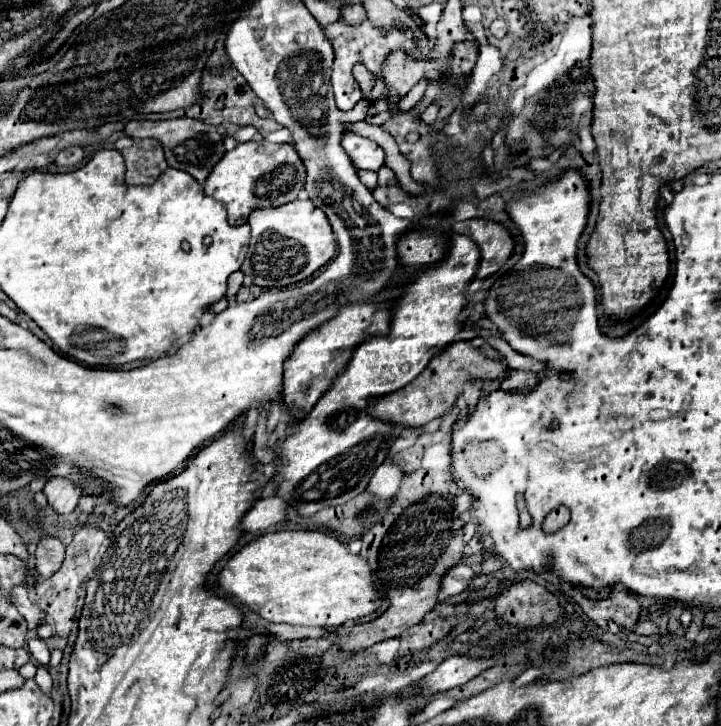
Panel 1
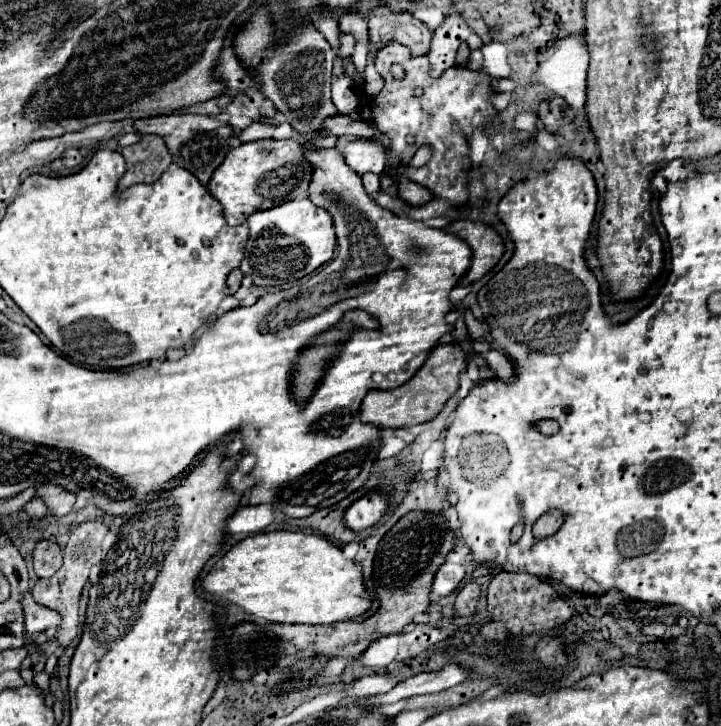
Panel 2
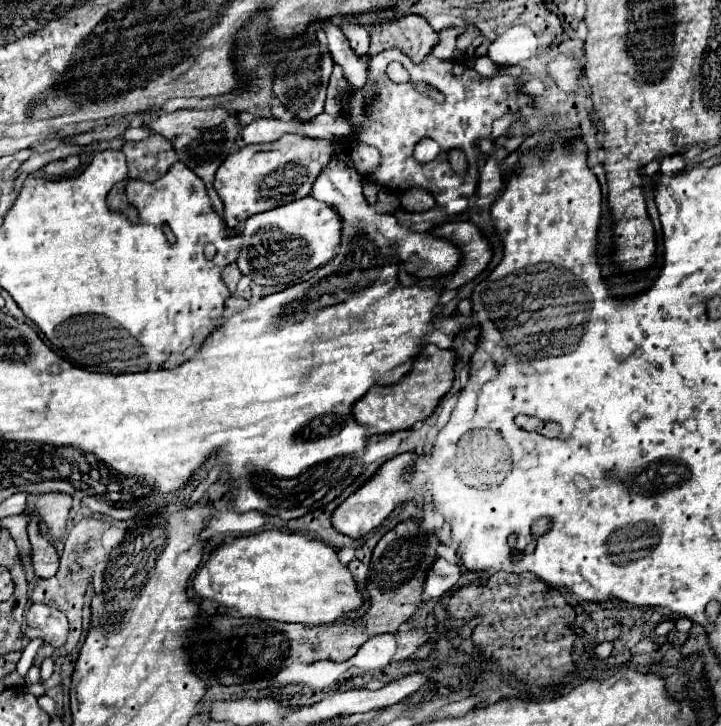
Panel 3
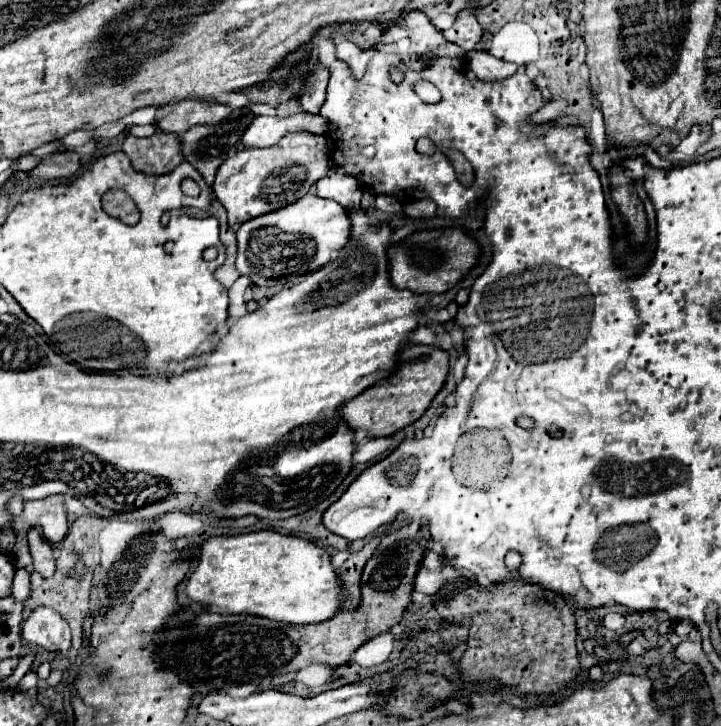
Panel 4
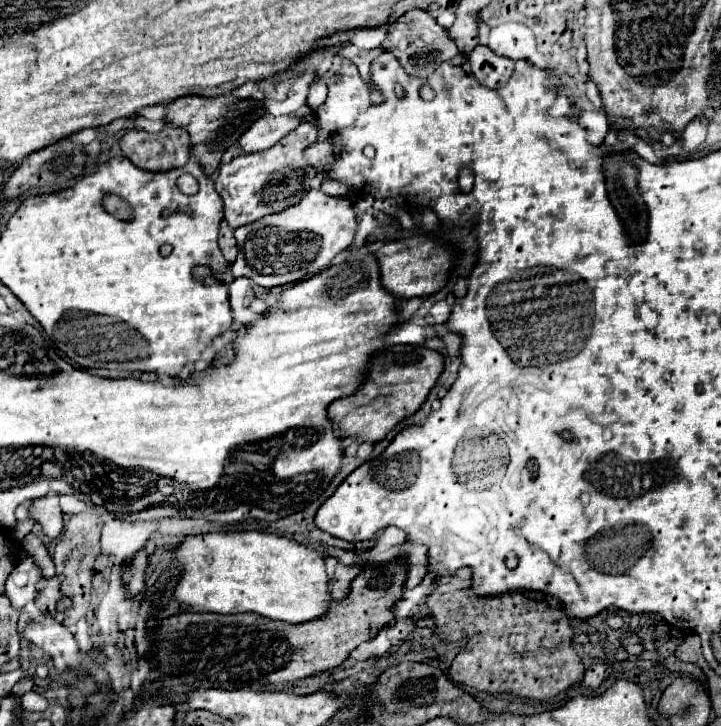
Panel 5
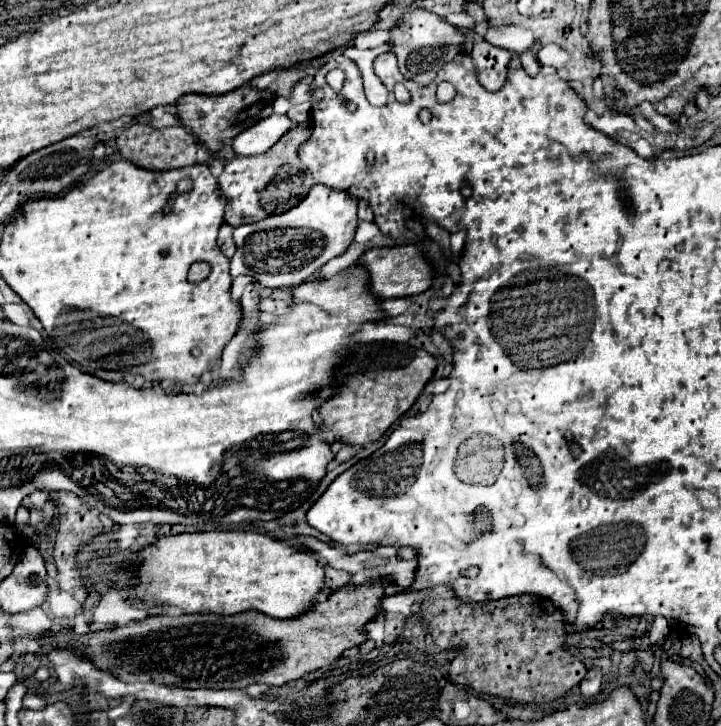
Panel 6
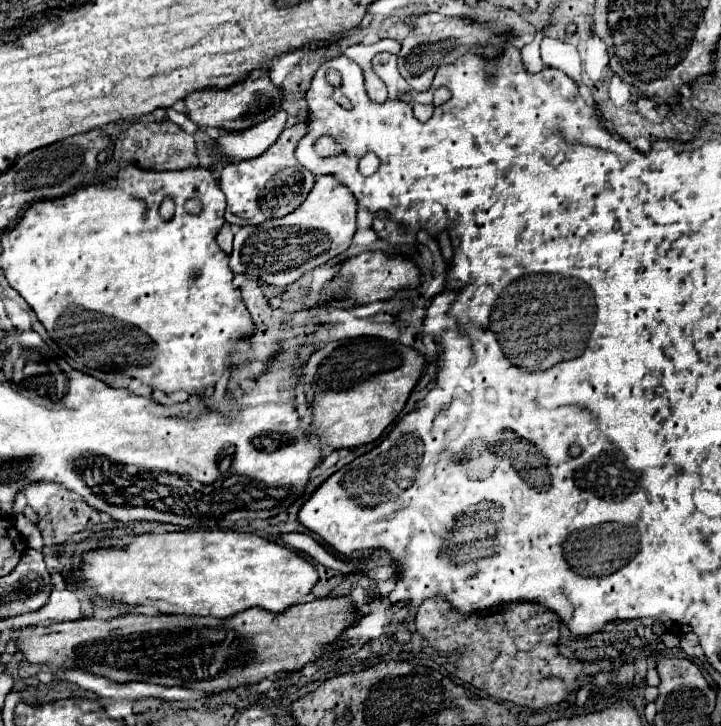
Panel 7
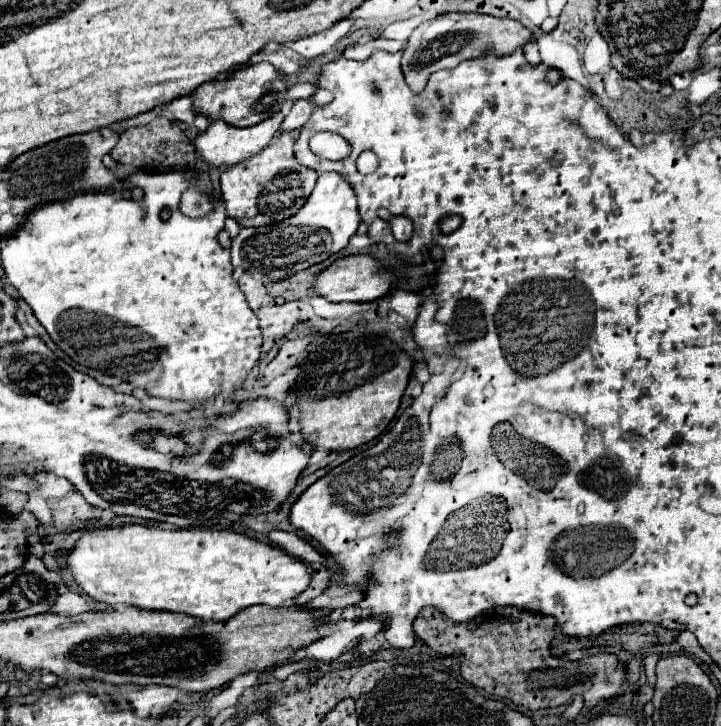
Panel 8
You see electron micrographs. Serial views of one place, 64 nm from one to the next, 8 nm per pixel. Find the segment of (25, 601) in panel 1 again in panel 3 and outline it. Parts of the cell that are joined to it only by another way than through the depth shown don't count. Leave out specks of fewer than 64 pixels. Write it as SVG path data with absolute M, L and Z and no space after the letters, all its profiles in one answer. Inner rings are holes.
M32 604L26 614L24 636L28 640L40 638L52 648L62 650L66 636L68 636L68 620L56 608L50 608L44 604Z

